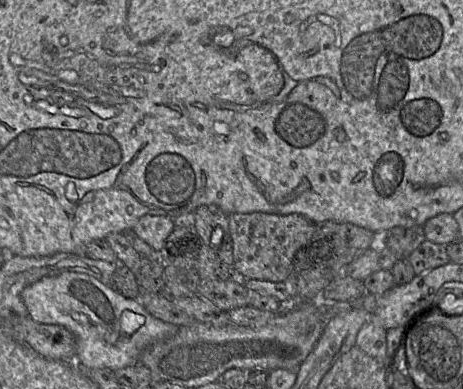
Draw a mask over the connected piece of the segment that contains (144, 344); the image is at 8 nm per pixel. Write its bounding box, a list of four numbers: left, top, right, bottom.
[21,272,179,371]

